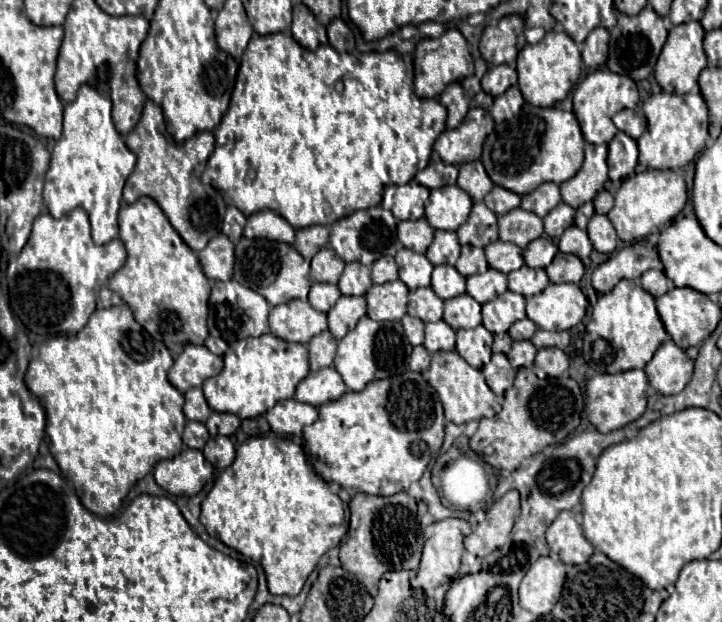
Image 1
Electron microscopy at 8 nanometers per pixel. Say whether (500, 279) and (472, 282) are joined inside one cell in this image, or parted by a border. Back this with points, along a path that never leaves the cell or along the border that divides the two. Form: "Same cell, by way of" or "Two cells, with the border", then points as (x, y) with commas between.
Same cell, by way of (489, 274)

